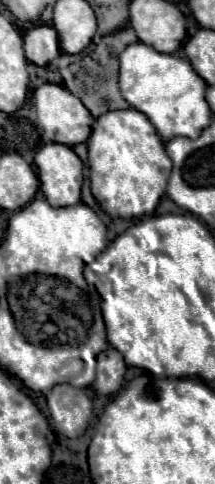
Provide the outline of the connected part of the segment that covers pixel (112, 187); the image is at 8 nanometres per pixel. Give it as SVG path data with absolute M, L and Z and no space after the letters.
M135 108L113 110L93 122L91 138L87 140L91 170L91 192L109 216L141 218L155 214L155 208L165 192L171 174L171 158L153 124Z

